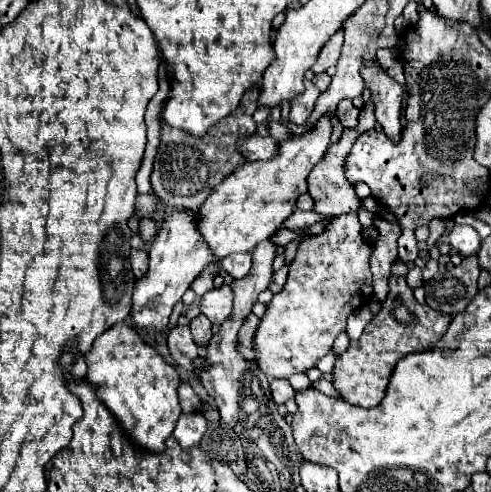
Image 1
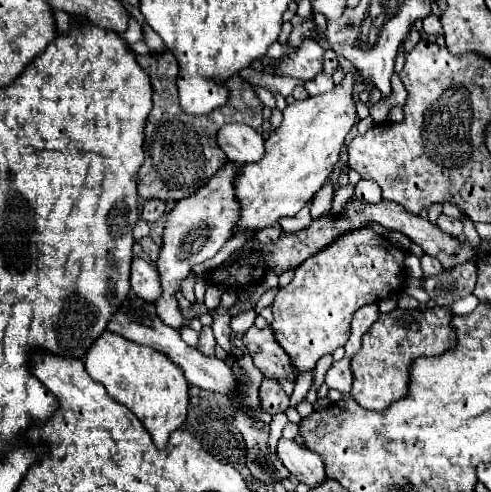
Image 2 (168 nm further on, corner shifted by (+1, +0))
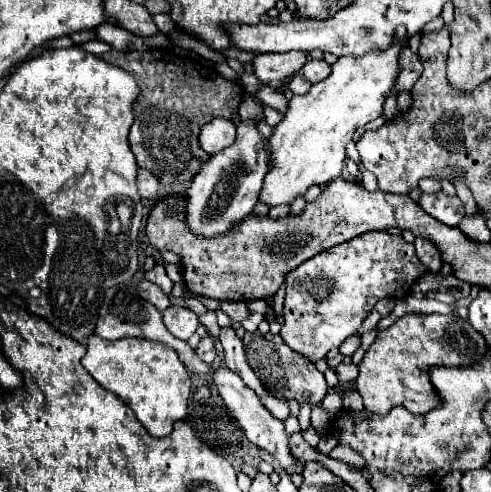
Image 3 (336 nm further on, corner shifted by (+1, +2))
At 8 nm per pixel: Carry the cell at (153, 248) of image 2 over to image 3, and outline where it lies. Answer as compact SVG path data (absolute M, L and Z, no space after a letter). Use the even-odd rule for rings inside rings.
M156 264L150 272L146 272L144 278L152 280L154 284L158 284L158 286L164 290L164 294L168 294L168 296L172 294L172 286L174 286L174 282L168 278L168 274L166 274L166 270L164 270L162 264Z

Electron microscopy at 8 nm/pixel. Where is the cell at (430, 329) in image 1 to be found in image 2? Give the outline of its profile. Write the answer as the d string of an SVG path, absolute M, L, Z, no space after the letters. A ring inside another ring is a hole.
M448 308L428 310L392 310L380 314L372 328L362 338L362 350L352 358L354 384L352 398L366 410L384 410L392 402L408 394L410 366L418 356L440 356L456 348L456 330L450 326L452 314Z

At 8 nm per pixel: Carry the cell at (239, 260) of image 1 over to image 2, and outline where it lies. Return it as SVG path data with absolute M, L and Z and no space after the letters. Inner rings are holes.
M228 160L228 166L220 170L220 174L214 174L196 194L190 194L188 198L176 202L172 212L166 218L164 226L164 244L158 258L158 274L162 280L164 294L154 302L156 312L160 320L176 330L182 330L186 326L186 320L180 312L180 306L176 306L176 290L180 290L182 280L192 272L196 264L202 264L204 260L212 258L224 242L232 238L232 230L236 230L236 218L240 218L240 204L236 202L236 190L234 180L238 174L238 166Z

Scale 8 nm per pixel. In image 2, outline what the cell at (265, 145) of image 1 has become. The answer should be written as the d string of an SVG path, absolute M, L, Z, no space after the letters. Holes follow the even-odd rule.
M240 124L222 126L216 140L218 140L218 146L224 150L224 154L232 162L236 162L236 166L256 162L264 154L262 136L250 126L240 126Z

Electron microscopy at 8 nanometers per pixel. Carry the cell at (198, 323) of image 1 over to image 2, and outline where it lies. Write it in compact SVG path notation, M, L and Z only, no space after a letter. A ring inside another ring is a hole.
M204 326L202 332L200 332L200 342L198 342L198 350L206 356L214 356L214 346L216 346L216 340L214 340L214 334L212 334L212 328Z

